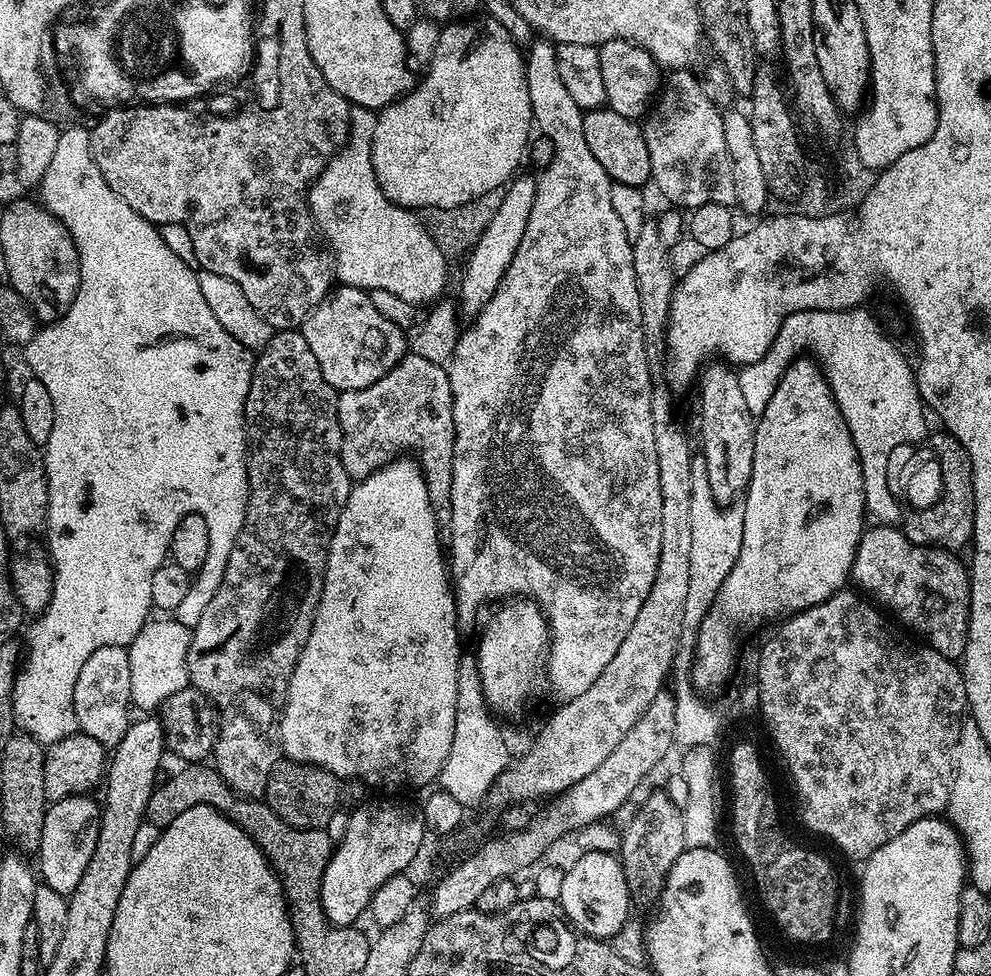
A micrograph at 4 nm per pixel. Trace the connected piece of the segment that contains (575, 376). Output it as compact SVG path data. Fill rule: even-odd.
M547 38L533 39L527 45L524 56L526 86L530 90L532 119L538 132L552 143L552 161L536 180L534 206L530 206L530 222L526 222L526 234L518 242L514 262L506 270L498 290L486 302L486 306L471 321L468 329L459 333L456 349L446 367L450 378L450 390L454 402L454 482L450 490L452 507L452 552L450 548L450 583L456 597L456 618L461 625L472 624L480 607L487 600L500 602L505 598L527 598L533 600L548 619L550 639L546 657L546 684L560 695L561 701L578 698L594 686L598 674L610 666L610 658L618 654L622 638L642 602L654 586L654 574L658 570L658 550L662 548L662 490L658 478L658 450L654 450L654 418L650 414L652 385L648 359L644 354L642 338L642 308L638 306L638 286L634 278L634 254L630 228L624 225L625 217L614 210L612 201L613 183L598 158L590 154L586 146L586 134L582 134L584 112L570 98L566 82L558 74L556 45Z

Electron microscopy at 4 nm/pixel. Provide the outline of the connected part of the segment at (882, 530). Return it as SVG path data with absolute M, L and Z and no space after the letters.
M872 526L860 537L850 580L853 585L857 584L855 587L865 597L871 598L881 609L889 613L896 612L895 619L905 629L911 630L917 637L922 638L923 643L938 650L938 654L942 654L946 659L959 661L964 655L968 641L972 582L965 561L963 564L956 556L959 555L942 548L927 548L910 542L910 538L906 538L906 534L899 527Z

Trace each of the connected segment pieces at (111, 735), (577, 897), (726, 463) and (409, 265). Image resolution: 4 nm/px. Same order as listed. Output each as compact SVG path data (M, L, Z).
M102 646L102 650L94 650L82 670L78 670L78 682L74 682L74 714L76 726L90 738L94 738L102 746L114 746L126 734L130 723L130 662L128 650L124 646Z
M584 850L580 857L568 864L567 875L562 880L560 909L569 924L581 934L591 934L596 940L611 941L612 936L630 917L630 897L626 874L619 859L605 850Z
M712 362L707 365L699 373L698 385L700 384L700 444L698 440L698 452L704 455L704 465L702 465L702 471L706 481L709 482L710 491L714 498L723 505L732 504L739 501L741 497L748 491L748 483L750 482L750 474L754 470L754 438L756 437L756 421L757 417L750 414L750 410L746 407L746 401L744 395L742 395L742 385L738 383L740 377L739 371L735 367L729 366L724 362Z
M353 107L349 111L350 139L328 161L319 178L312 182L311 188L308 189L308 209L312 211L319 235L330 249L334 261L334 276L341 285L362 288L367 293L374 290L390 290L390 294L398 294L398 298L414 306L428 306L445 295L444 287L448 284L450 260L434 244L430 235L426 234L419 215L411 208L390 202L382 186L378 186L372 165L372 131L376 125L376 117L377 113L370 108Z

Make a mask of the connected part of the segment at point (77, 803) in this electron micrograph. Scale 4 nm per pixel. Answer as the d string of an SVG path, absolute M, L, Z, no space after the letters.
M88 794L79 796L67 796L61 800L53 800L47 805L44 813L44 829L40 839L40 868L38 864L38 876L47 887L58 890L65 894L71 894L82 879L82 873L86 865L90 863L90 854L94 854L94 842L98 842L98 830L100 829L101 805L92 801L93 797Z

